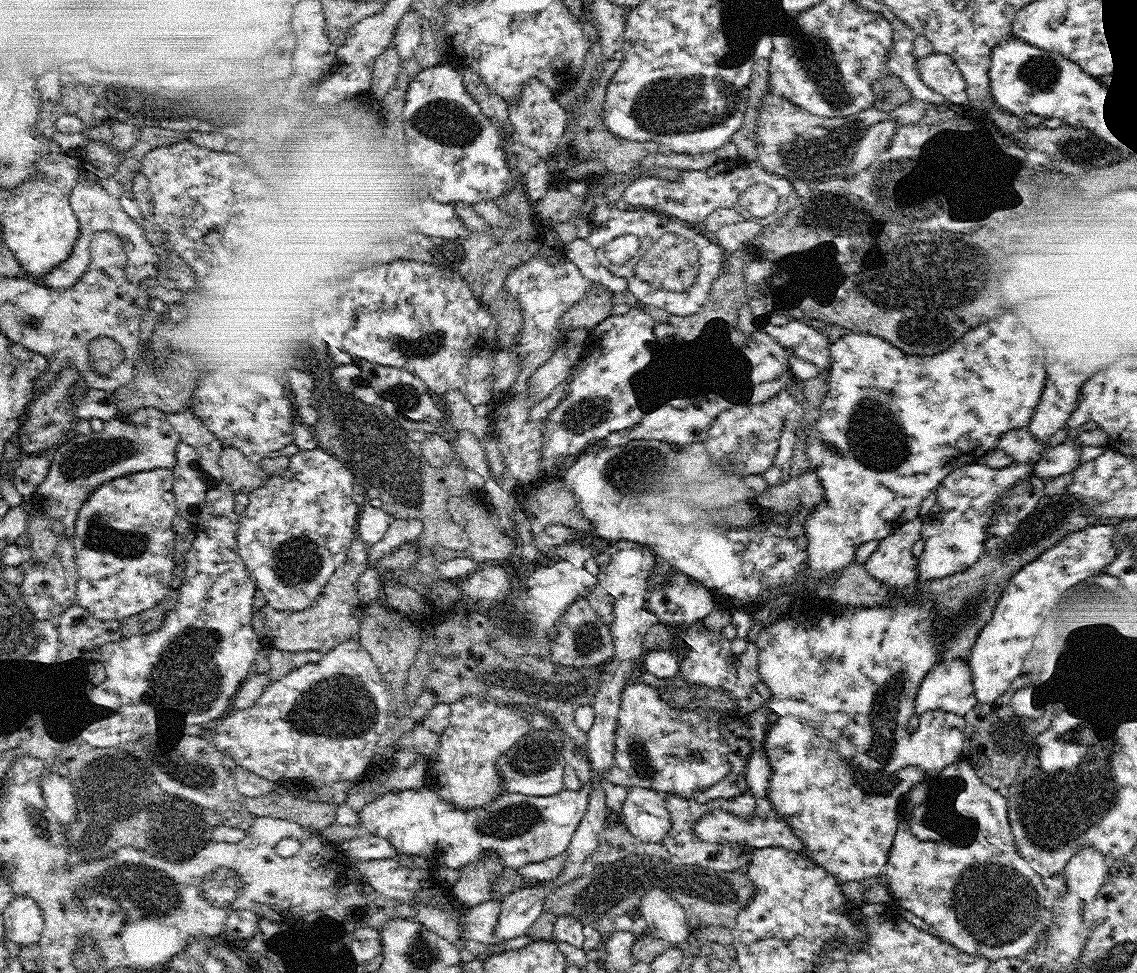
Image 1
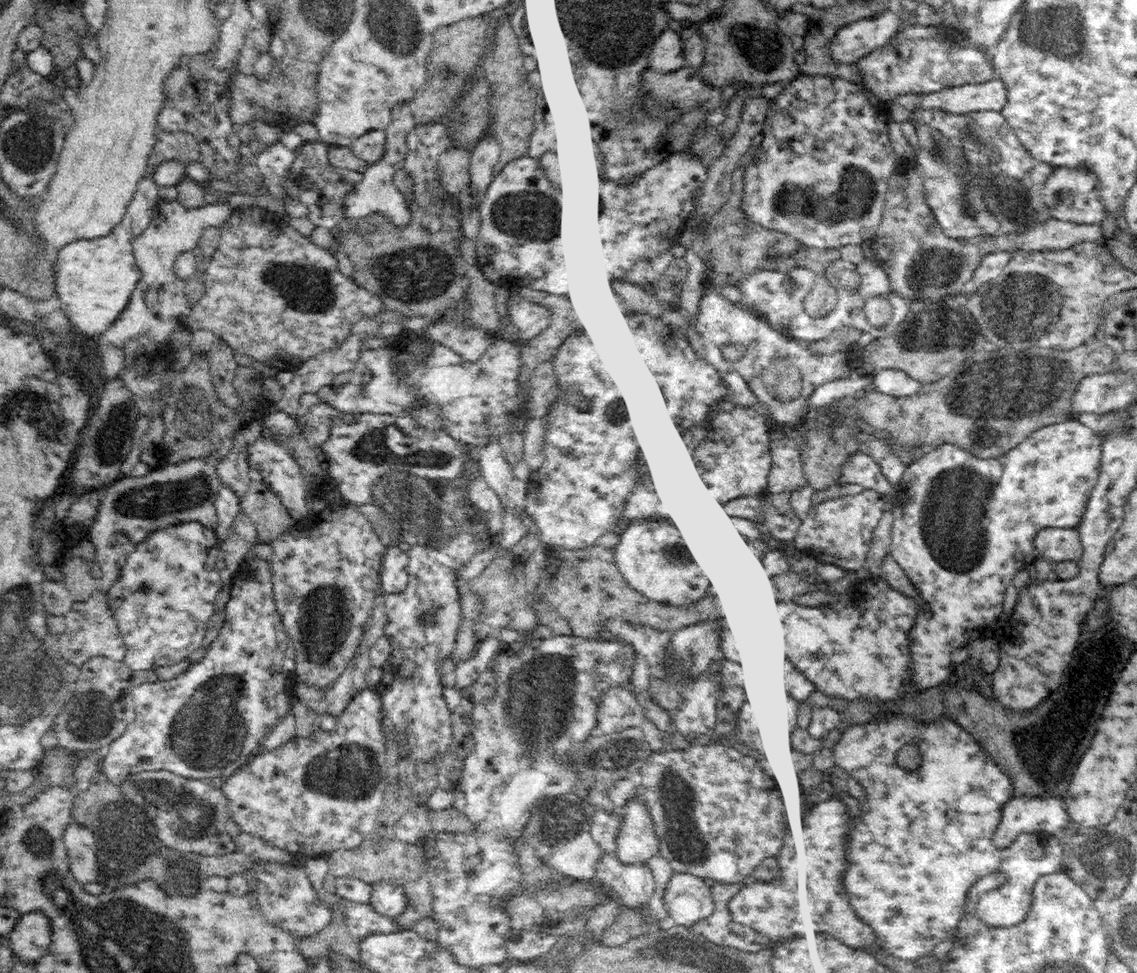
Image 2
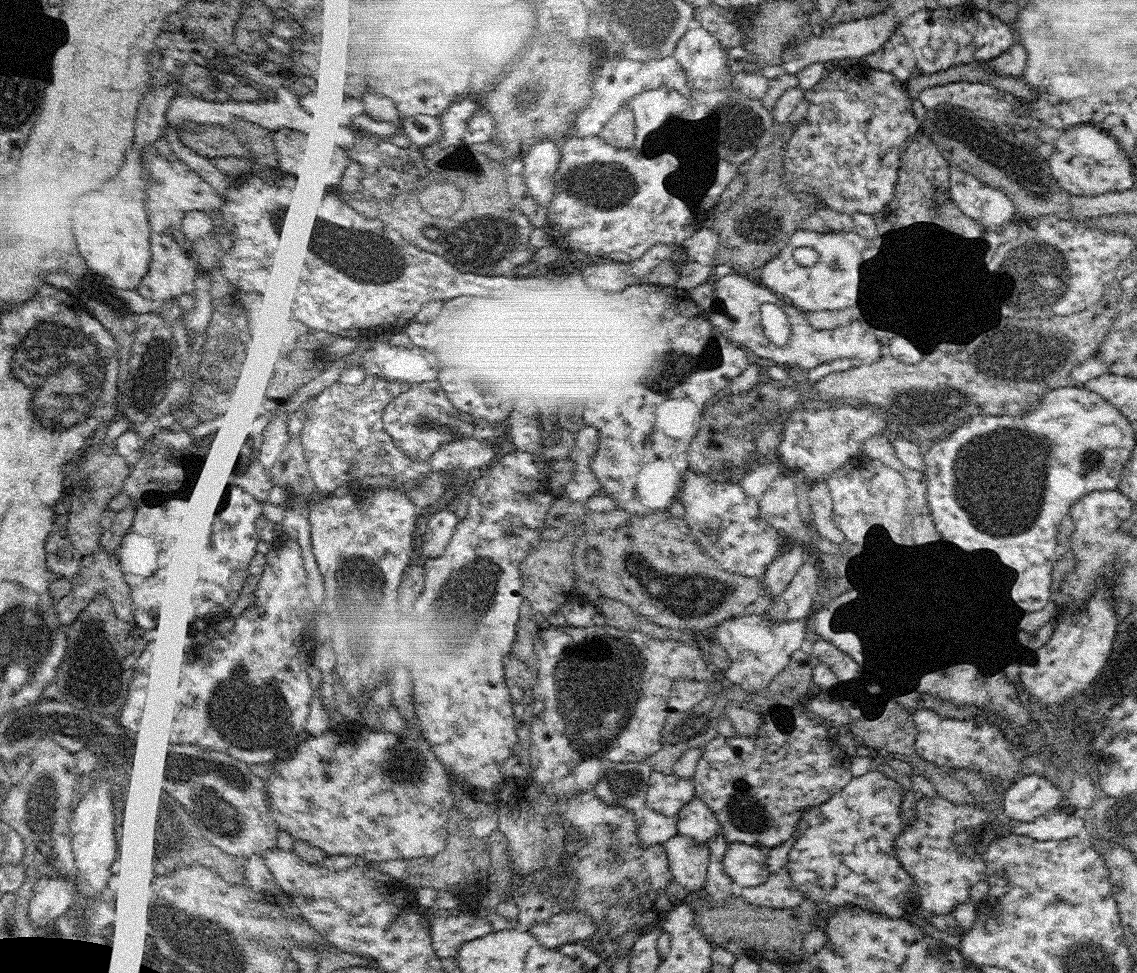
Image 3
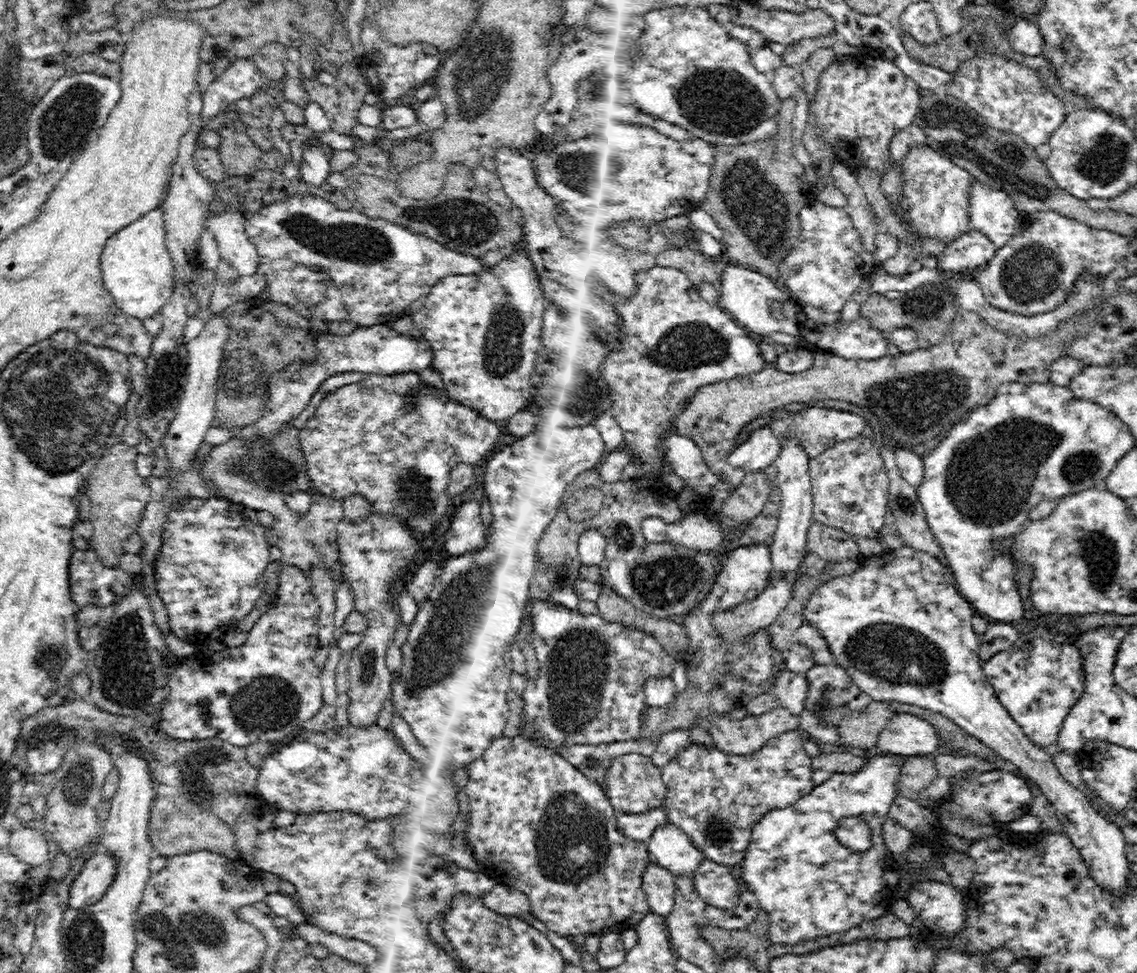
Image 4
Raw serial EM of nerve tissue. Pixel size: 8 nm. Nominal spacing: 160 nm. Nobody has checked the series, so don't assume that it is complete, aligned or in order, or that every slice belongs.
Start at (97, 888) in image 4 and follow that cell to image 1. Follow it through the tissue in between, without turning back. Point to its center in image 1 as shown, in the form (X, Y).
(23, 923)

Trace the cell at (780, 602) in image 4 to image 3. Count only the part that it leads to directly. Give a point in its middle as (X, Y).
(760, 649)

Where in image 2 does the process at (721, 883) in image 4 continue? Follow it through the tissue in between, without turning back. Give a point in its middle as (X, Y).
(687, 899)

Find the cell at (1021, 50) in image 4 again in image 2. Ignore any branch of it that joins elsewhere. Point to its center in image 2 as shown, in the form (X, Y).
(971, 98)

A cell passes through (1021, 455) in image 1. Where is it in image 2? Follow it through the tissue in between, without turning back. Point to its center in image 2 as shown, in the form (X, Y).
(1055, 545)

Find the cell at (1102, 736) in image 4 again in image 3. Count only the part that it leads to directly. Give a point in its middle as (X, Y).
(1133, 714)

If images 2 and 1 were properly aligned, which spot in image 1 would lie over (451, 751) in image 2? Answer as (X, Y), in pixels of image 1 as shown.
(440, 680)

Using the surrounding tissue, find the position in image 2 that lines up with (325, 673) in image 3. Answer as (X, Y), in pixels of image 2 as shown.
(290, 697)

